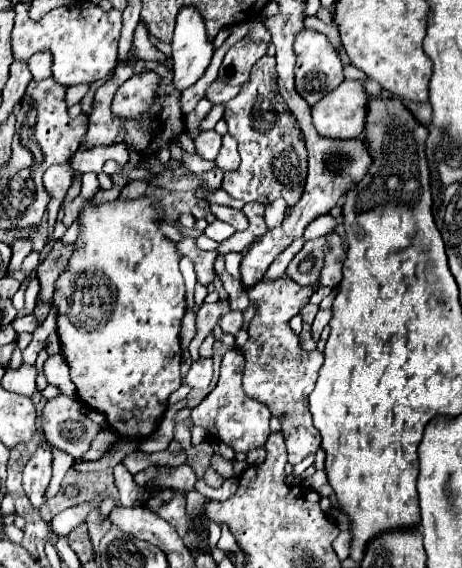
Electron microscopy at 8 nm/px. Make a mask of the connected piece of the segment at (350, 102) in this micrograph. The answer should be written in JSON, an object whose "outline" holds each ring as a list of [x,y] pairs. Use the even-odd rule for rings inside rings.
{"outline":[[[343,81],[313,109],[313,125],[321,137],[353,139],[365,129],[367,95],[361,81]]]}

